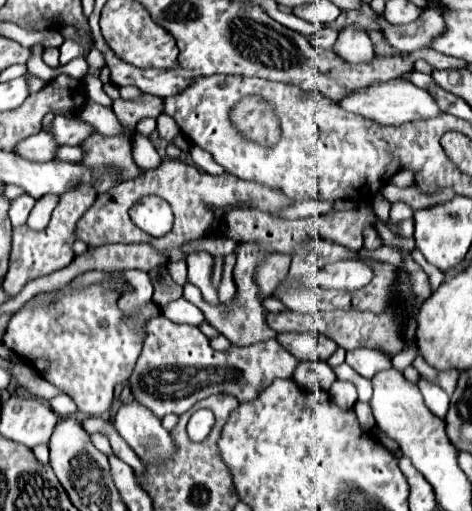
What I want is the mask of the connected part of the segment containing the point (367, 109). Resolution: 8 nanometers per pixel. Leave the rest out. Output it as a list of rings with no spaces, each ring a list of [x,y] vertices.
[[[397,78],[395,82],[375,82],[375,86],[371,86],[369,90],[357,90],[355,94],[349,94],[341,102],[341,106],[347,112],[359,114],[363,118],[369,118],[373,122],[387,124],[387,126],[407,124],[415,120],[429,120],[429,118],[437,118],[443,114],[439,104],[427,90],[413,86],[409,80],[403,80],[403,78]]]

